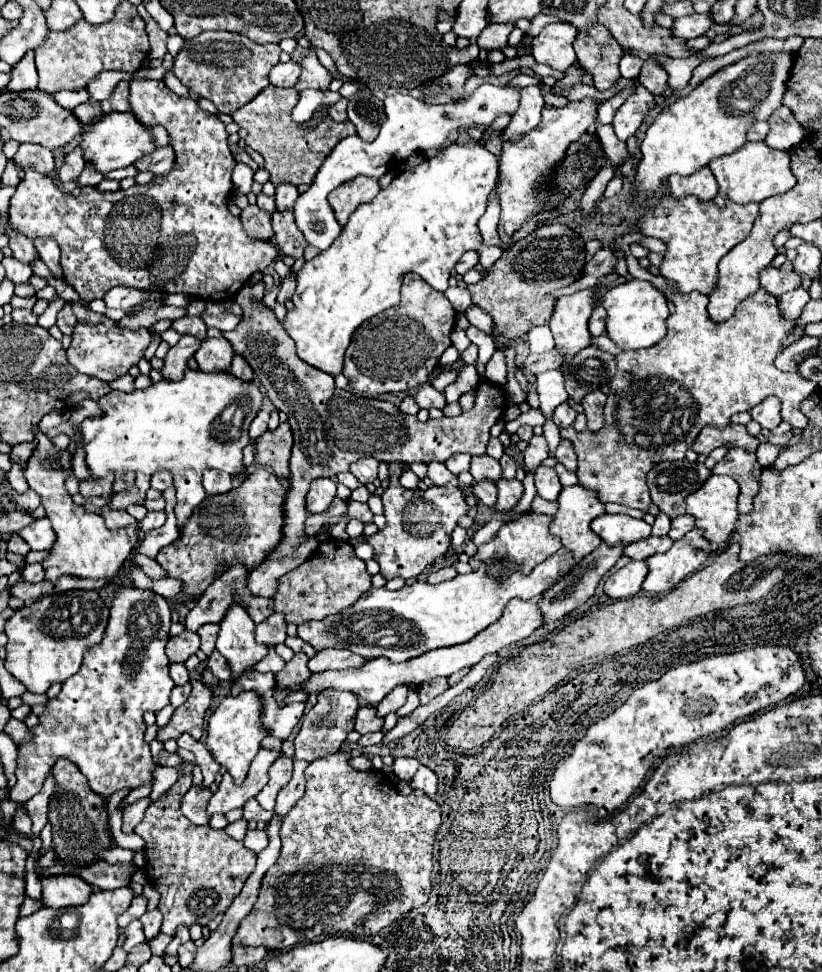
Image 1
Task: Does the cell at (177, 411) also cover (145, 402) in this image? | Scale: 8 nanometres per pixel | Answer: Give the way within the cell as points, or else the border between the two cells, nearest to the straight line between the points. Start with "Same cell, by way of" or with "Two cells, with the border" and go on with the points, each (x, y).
Same cell, by way of (161, 400)

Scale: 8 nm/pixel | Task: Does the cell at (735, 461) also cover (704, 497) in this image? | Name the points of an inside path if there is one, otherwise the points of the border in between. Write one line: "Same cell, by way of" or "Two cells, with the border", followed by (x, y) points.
Two cells, with the border (711, 474), (729, 475), (738, 482), (739, 497), (737, 502), (737, 510), (739, 515)

